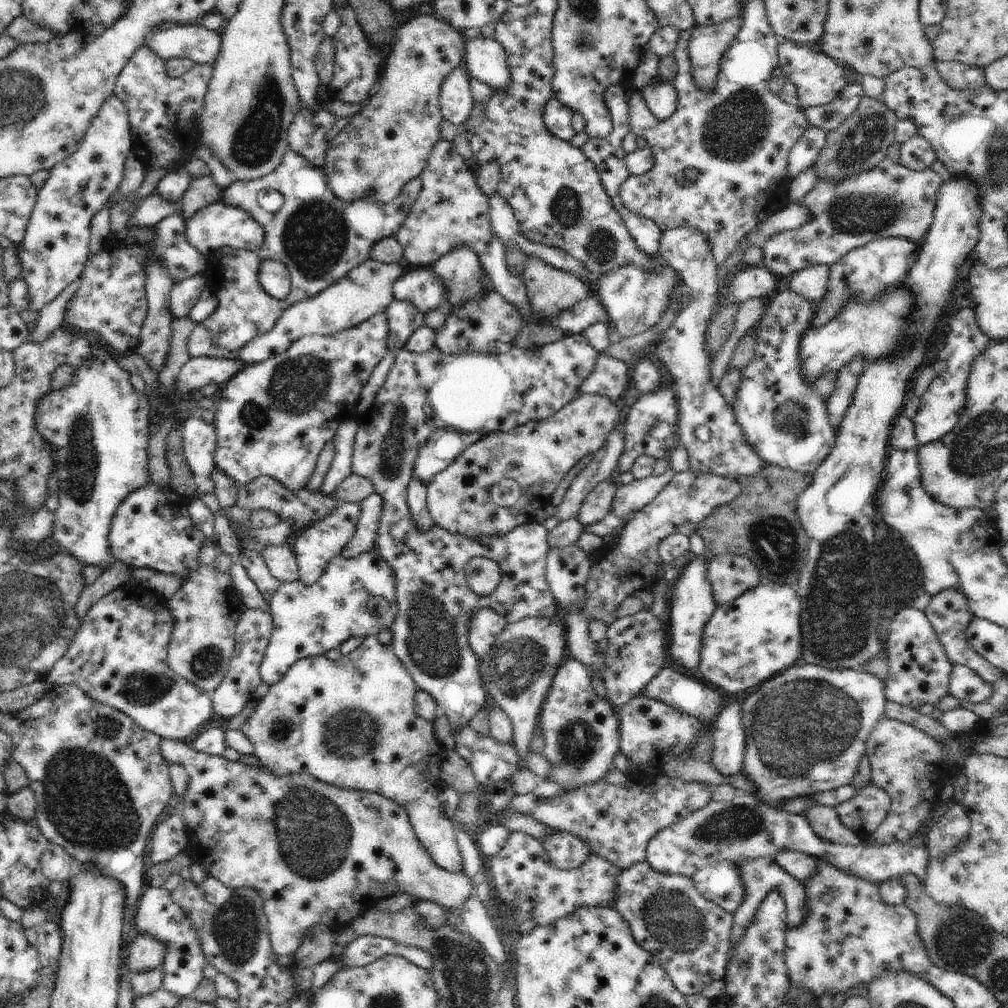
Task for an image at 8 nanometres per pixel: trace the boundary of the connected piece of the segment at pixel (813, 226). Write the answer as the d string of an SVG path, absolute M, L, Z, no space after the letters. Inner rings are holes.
M888 157L884 158L876 168L850 176L842 182L818 180L814 188L806 196L800 198L800 204L808 206L808 210L814 214L814 220L806 222L800 228L774 234L764 244L763 260L759 266L768 268L776 276L792 277L814 264L830 267L850 250L864 246L878 238L903 237L920 245L934 221L936 194L944 182L945 178L941 174L936 174L931 168L912 171Z

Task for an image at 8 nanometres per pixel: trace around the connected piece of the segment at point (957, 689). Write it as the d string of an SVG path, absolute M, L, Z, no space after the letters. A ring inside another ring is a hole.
M954 665L950 674L949 691L956 699L984 703L993 694L993 684L985 682L968 666Z

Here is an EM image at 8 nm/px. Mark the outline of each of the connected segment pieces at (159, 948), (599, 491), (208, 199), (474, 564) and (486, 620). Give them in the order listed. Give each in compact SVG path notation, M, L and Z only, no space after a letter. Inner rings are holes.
M138 934L130 945L130 956L128 956L130 973L147 972L163 966L165 954L166 946L162 944L162 940L156 940L150 934Z
M611 477L606 481L600 482L588 494L581 505L577 518L582 526L587 527L600 522L612 510L612 502L615 493L618 491L618 481L616 477Z
M211 174L202 176L202 178L195 178L181 199L179 212L182 219L188 220L198 210L202 210L202 208L214 204L214 202L222 201L222 194L222 188L216 185Z
M485 557L472 558L466 564L464 572L468 587L472 592L476 592L478 597L491 594L501 580L501 571L496 562Z
M482 608L472 616L468 624L467 640L479 660L488 654L507 624L504 616L490 608Z

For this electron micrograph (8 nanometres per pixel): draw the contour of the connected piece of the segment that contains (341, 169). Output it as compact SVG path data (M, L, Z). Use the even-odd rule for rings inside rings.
M422 14L407 22L400 22L400 28L396 30L394 38L396 40L380 77L380 88L376 94L369 96L368 102L360 112L349 119L346 127L332 138L326 150L322 171L326 174L328 188L344 202L368 198L374 202L388 204L400 194L406 182L420 177L426 168L432 148L441 139L439 127L443 117L439 99L442 82L448 74L452 74L452 70L456 70L465 62L467 39L464 34L432 14Z

